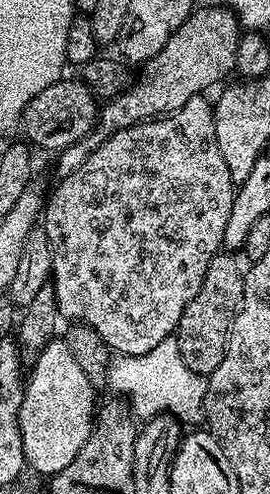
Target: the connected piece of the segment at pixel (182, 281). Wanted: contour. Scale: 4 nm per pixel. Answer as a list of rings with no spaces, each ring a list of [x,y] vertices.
[[[205,94],[197,95],[171,115],[146,119],[143,123],[112,133],[112,137],[102,142],[73,173],[61,176],[57,180],[58,188],[52,193],[49,192],[44,208],[44,230],[52,245],[52,286],[58,314],[63,320],[70,319],[66,321],[77,321],[96,329],[96,333],[100,333],[100,337],[104,337],[104,341],[110,346],[111,352],[118,355],[143,355],[156,349],[160,341],[171,338],[178,330],[178,322],[188,301],[192,301],[192,297],[200,293],[200,285],[204,285],[208,261],[212,261],[212,257],[216,257],[223,250],[224,225],[228,225],[228,213],[232,213],[236,185],[228,173],[228,165],[224,163],[224,153],[220,153],[220,145],[216,145],[214,103],[206,98]]]

